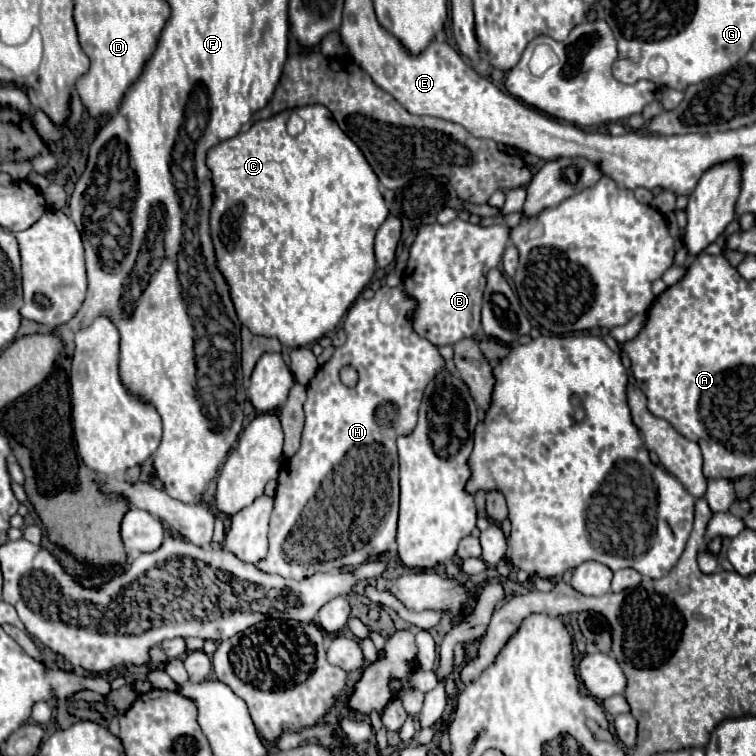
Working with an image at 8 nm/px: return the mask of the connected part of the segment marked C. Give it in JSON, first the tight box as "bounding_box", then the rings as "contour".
{"bounding_box":[206,104,388,348],"contour":[[[314,104],[314,106],[302,106],[296,110],[300,118],[304,118],[306,128],[298,136],[288,136],[286,132],[286,120],[288,112],[280,112],[268,120],[260,120],[252,124],[252,128],[244,134],[238,134],[230,140],[220,142],[208,152],[206,164],[212,172],[212,184],[214,184],[214,202],[210,208],[210,236],[216,252],[216,266],[224,280],[230,286],[230,298],[234,302],[238,320],[256,336],[268,336],[268,338],[278,338],[280,344],[290,346],[290,348],[302,348],[308,344],[314,344],[318,338],[324,334],[332,332],[348,308],[354,304],[358,294],[364,290],[364,286],[370,282],[374,270],[376,270],[376,260],[374,260],[374,236],[376,230],[382,226],[382,222],[388,218],[388,208],[384,204],[384,198],[378,190],[378,176],[372,172],[370,164],[366,162],[364,154],[356,144],[338,128],[338,124],[332,120],[332,114],[328,108]]]}

